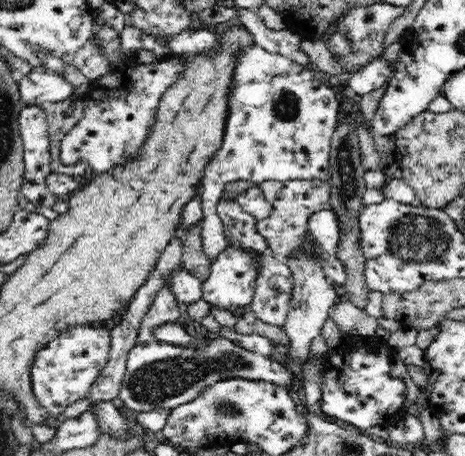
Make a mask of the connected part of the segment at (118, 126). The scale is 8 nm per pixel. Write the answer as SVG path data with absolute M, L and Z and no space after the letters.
M97 22L94 25L95 36L99 36L101 40L100 49L103 52L103 58L108 60L108 72L103 77L97 79L97 84L101 88L113 88L113 90L105 90L109 94L109 102L111 104L85 104L83 110L83 118L68 132L63 138L60 148L60 159L67 165L75 164L81 160L86 161L93 173L107 172L113 166L124 164L127 156L133 156L135 152L140 152L143 146L143 140L146 140L151 132L151 126L155 124L155 108L159 108L159 98L163 96L163 92L167 88L176 84L180 78L180 74L184 72L183 55L167 56L157 62L157 64L138 64L133 58L121 58L119 56L119 40L121 34L113 28L103 28Z

